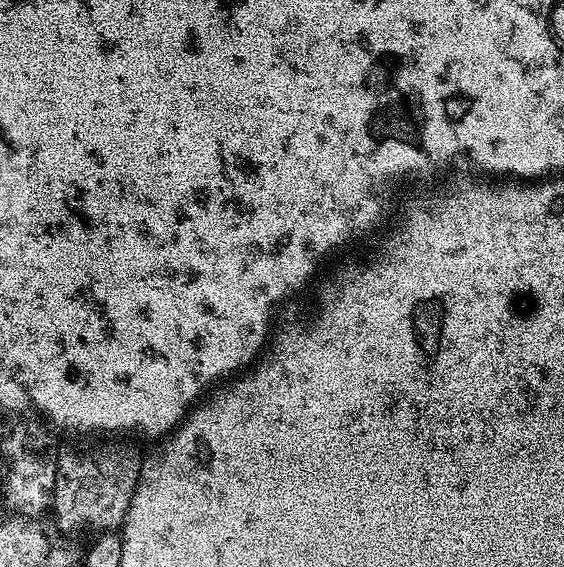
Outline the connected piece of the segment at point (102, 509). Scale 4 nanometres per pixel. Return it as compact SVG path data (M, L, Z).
M108 444L89 452L61 451L50 505L57 526L64 532L80 532L83 528L119 529L140 481L141 463L142 452L132 444Z

